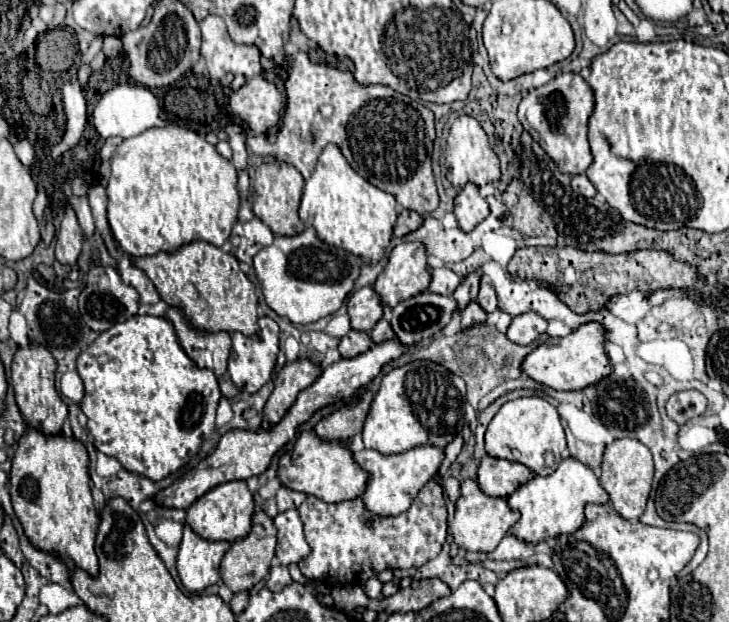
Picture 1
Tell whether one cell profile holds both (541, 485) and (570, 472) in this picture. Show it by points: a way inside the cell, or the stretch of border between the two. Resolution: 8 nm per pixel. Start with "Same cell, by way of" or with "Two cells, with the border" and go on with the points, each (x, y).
Same cell, by way of (561, 490)

